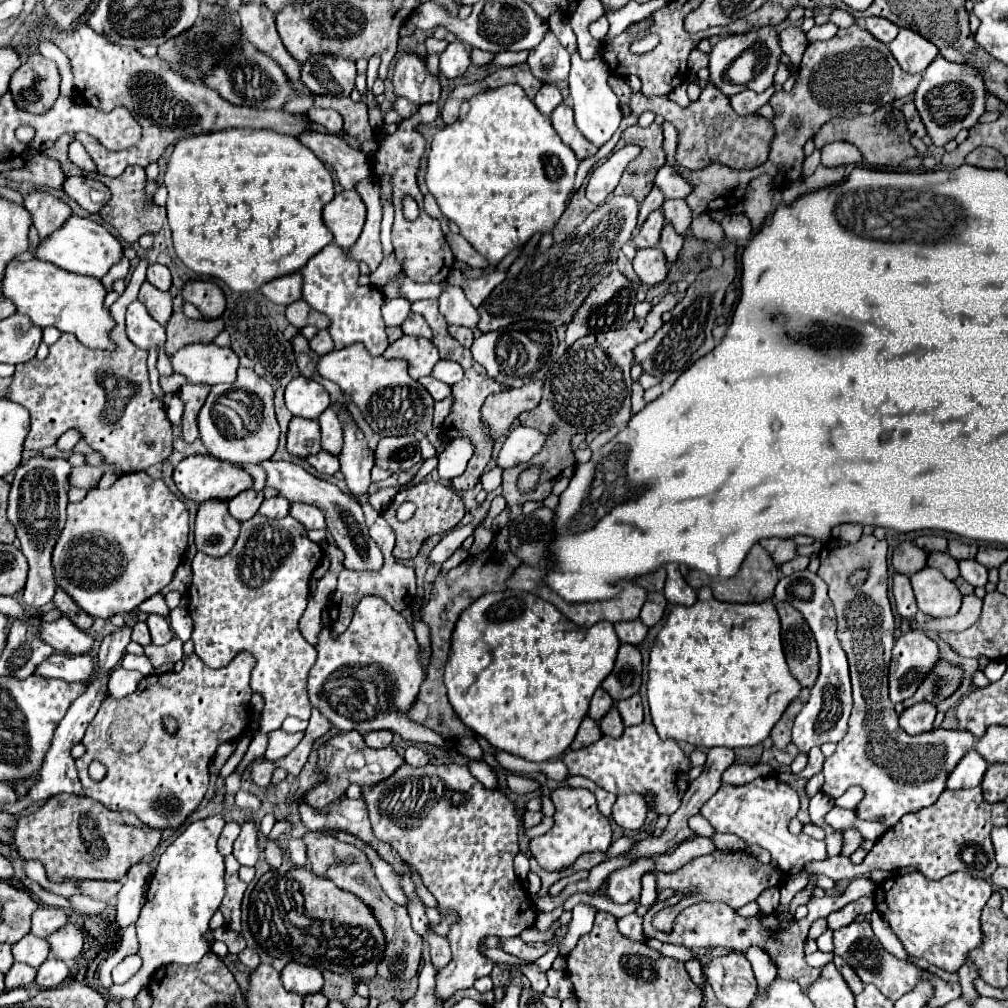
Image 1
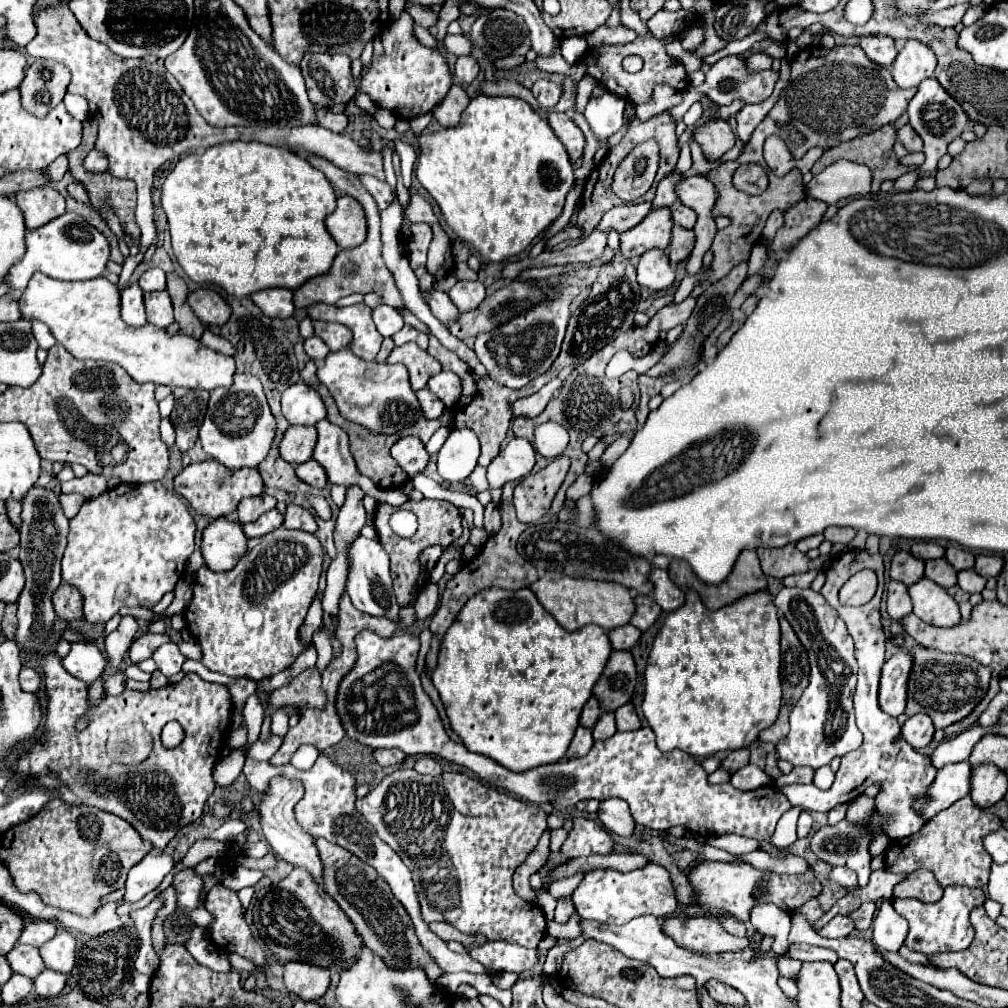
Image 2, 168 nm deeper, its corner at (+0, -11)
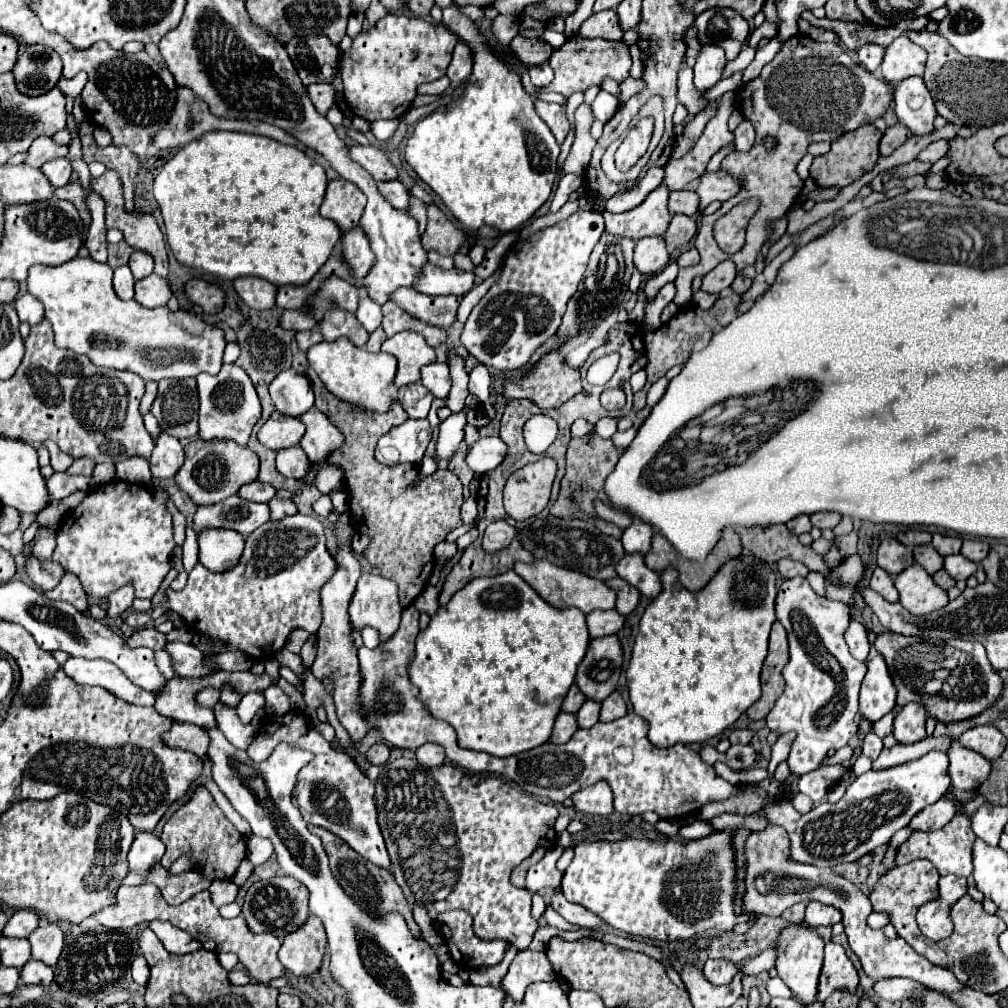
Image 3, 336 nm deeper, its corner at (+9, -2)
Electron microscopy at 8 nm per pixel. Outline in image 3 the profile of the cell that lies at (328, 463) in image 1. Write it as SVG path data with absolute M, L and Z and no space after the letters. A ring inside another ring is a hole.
M296 445L290 449L282 449L276 455L276 469L284 477L294 477L294 479L304 479L310 471L310 461L306 453Z

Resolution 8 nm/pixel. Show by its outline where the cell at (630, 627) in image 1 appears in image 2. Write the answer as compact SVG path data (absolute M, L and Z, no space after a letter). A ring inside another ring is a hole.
M631 624L613 628L609 632L609 640L611 640L613 650L631 650L633 644L639 640L639 636L641 636L641 632L635 626L631 626Z

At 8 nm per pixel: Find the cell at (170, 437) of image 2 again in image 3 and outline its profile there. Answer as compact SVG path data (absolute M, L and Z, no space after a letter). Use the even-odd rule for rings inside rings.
M160 433L150 457L150 471L156 479L172 479L184 463L184 451L178 439L168 433Z

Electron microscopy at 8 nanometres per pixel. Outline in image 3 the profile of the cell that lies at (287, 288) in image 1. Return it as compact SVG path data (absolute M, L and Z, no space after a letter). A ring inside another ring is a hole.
M240 277L234 281L234 289L242 297L242 301L256 311L272 309L276 305L276 285L264 279Z

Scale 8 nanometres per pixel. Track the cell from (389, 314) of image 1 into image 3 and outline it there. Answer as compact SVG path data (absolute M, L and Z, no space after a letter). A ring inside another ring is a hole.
M364 295L364 297L360 297L360 305L358 305L358 311L356 311L356 317L364 325L364 329L368 333L372 333L374 329L380 327L384 315L382 315L382 307L376 301L372 301L370 297Z

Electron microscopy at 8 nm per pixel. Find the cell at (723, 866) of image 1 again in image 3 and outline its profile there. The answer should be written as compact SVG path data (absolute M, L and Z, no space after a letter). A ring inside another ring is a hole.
M766 827L764 831L752 833L744 845L746 857L746 877L744 887L746 893L742 897L742 911L744 913L758 913L758 915L772 915L780 917L788 907L796 901L820 901L824 905L832 905L840 909L844 931L852 951L858 955L862 969L868 977L908 977L914 981L924 983L930 989L946 991L946 993L960 993L964 983L960 983L950 969L932 965L926 957L920 957L908 943L900 937L890 941L882 931L874 931L866 925L866 909L872 909L870 899L850 881L834 873L832 869L822 869L816 865L804 865L790 859L790 839L782 827Z

